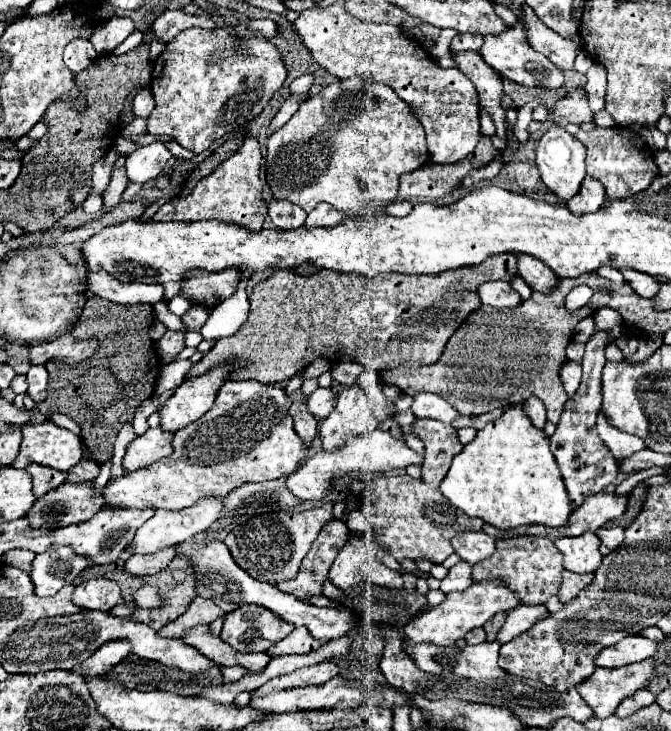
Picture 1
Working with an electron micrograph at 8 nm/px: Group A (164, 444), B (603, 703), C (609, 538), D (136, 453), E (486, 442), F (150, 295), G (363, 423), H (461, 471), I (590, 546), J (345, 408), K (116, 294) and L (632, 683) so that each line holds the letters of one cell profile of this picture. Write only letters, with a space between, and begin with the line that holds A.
A D
B L
C
E H
F K
G J
I

